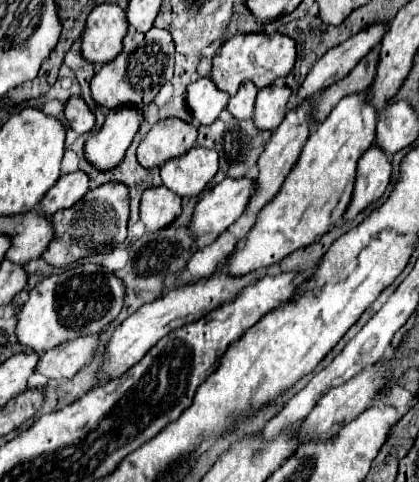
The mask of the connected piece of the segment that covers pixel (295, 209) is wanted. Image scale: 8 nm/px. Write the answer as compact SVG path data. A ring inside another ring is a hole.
M356 93L356 95L344 97L330 111L328 119L322 121L314 129L314 133L310 133L310 137L302 149L302 155L296 161L290 175L286 177L282 189L278 191L278 197L274 197L274 201L270 201L270 205L266 205L266 209L262 209L254 229L250 229L250 233L246 235L246 241L242 241L242 245L238 245L236 253L232 255L228 271L238 277L238 275L250 273L252 269L270 267L270 265L278 263L280 259L284 259L286 255L290 255L292 251L306 247L306 245L314 243L316 239L320 239L320 235L324 235L330 229L330 225L334 225L338 221L338 217L344 215L344 211L350 203L352 189L354 189L356 163L374 143L374 135L376 135L376 109L370 103L368 93Z

